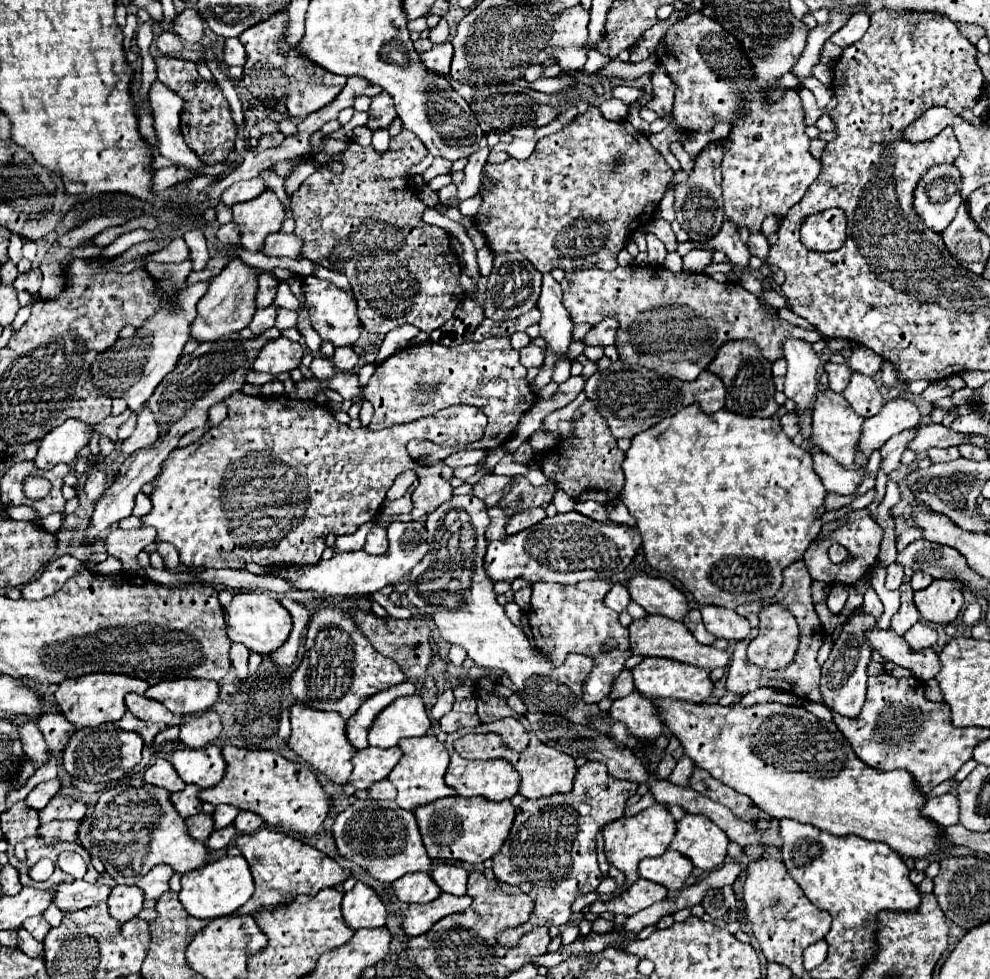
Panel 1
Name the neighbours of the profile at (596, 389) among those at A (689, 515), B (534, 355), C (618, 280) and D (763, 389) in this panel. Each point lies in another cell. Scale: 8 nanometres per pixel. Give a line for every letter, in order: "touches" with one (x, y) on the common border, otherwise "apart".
A: touches (678, 411)
B: apart
C: touches (660, 373)
D: touches (721, 381)

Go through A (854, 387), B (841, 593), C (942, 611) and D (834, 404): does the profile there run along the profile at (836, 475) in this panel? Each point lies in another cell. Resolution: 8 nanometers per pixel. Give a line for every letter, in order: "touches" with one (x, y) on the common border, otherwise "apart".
A: apart
B: apart
C: apart
D: touches (843, 467)

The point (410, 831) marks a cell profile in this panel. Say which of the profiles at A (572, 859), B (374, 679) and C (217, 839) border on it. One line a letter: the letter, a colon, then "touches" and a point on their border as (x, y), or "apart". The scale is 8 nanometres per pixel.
A: apart
B: apart
C: apart

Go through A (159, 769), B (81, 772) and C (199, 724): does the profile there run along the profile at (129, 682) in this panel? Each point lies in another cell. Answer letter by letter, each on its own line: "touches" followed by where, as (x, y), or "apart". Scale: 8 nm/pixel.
A: apart
B: touches (97, 727)
C: apart

